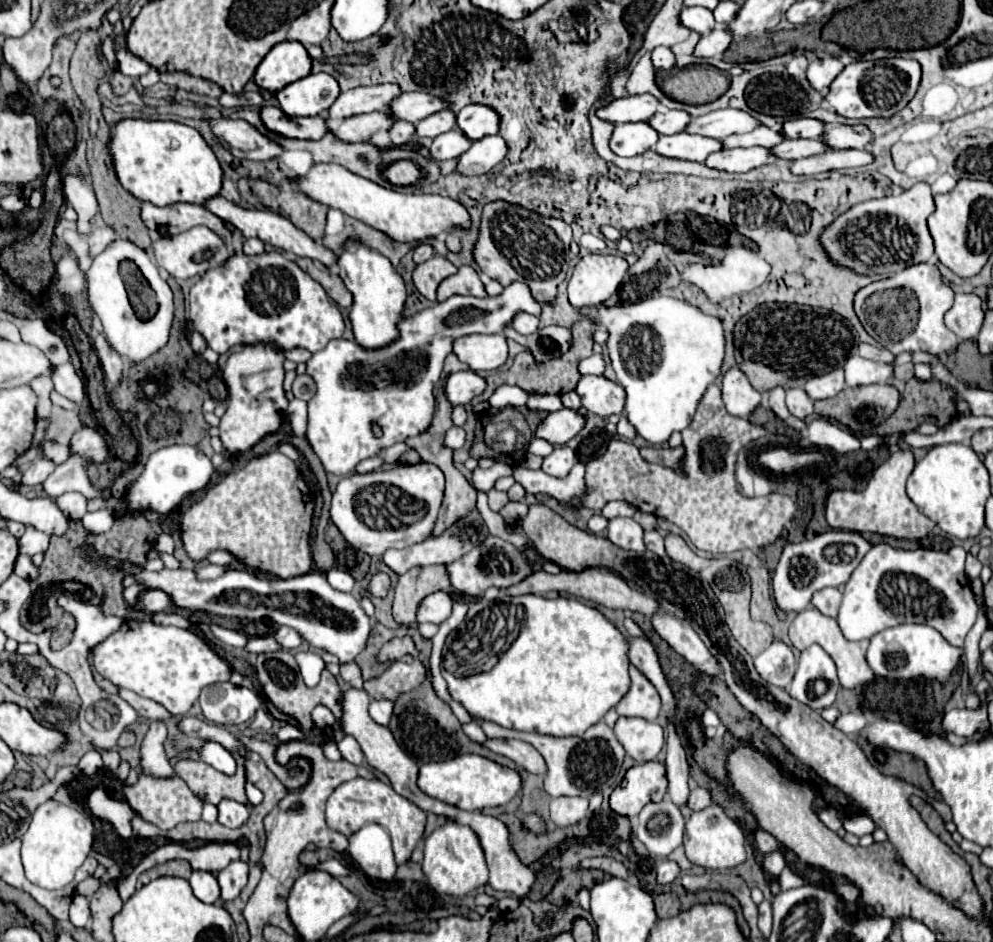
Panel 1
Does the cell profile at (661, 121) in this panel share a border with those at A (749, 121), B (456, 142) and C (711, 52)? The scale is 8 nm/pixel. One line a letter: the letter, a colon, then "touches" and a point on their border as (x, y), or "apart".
A: touches (689, 124)
B: apart
C: apart

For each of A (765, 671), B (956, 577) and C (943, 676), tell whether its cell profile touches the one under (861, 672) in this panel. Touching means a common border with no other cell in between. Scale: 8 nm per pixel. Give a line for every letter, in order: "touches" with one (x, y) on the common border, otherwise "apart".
A: touches (791, 646)
B: touches (845, 636)
C: touches (866, 660)

